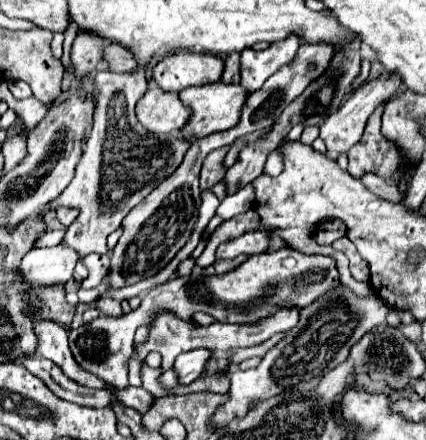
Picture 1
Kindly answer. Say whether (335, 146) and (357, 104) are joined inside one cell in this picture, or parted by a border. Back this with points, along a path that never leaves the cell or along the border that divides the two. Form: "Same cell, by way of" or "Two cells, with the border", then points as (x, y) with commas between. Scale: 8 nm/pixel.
Same cell, by way of (329, 141), (351, 116)

